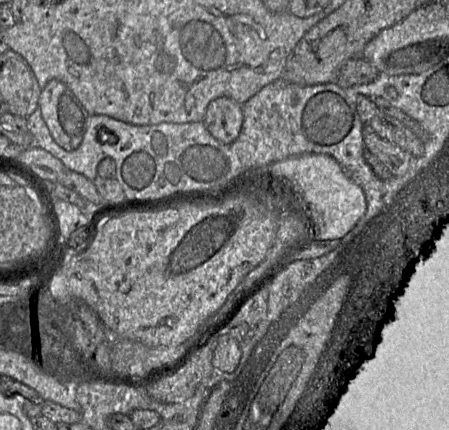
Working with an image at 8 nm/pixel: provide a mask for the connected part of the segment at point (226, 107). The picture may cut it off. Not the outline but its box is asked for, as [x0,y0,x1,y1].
[203,97,243,144]

